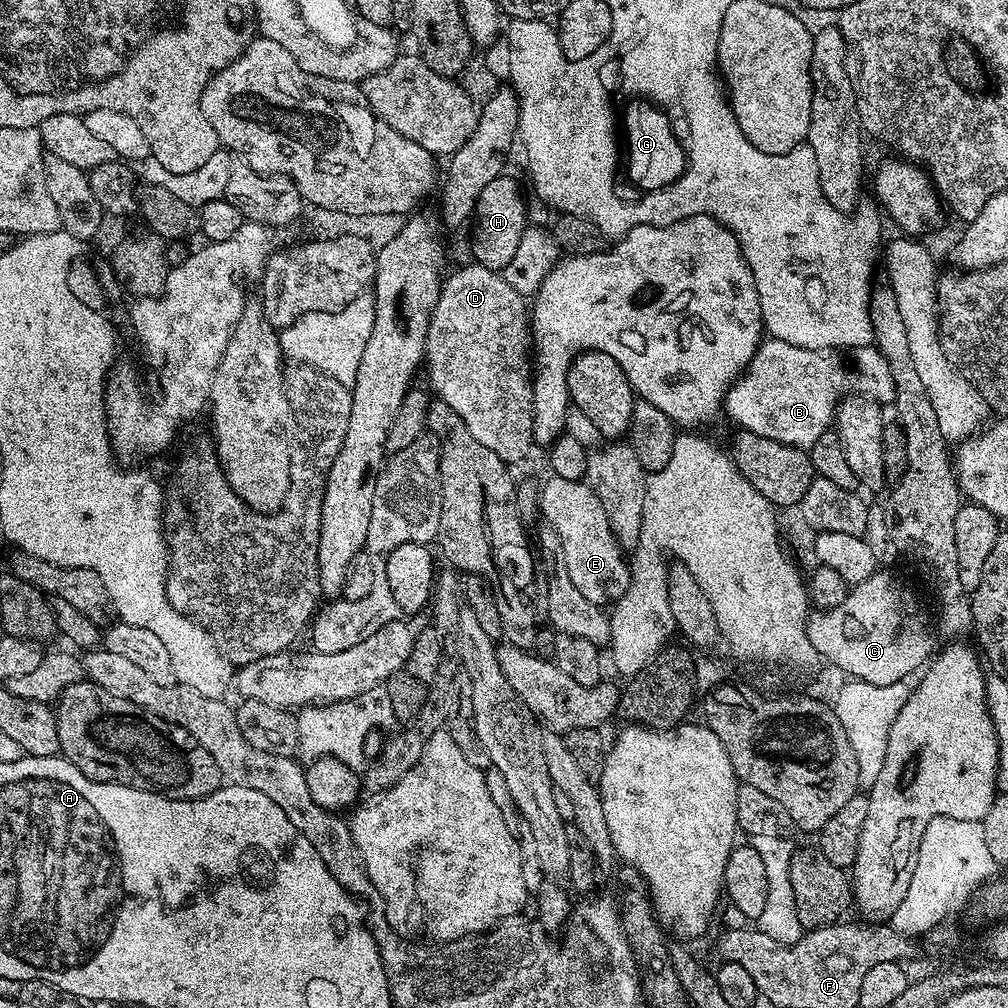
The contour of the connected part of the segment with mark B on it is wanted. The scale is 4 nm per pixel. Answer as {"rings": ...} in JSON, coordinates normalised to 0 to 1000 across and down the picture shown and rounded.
{"rings":[[[762,335],[751,344],[742,364],[722,386],[717,408],[741,429],[802,446],[816,429],[822,428],[833,398],[842,391],[864,393],[877,403],[888,398],[883,359],[865,341],[836,349],[827,345],[797,345]]]}

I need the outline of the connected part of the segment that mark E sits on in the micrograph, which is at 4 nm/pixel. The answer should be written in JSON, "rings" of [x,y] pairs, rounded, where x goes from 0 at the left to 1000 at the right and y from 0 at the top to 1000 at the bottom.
{"rings":[[[553,472],[544,474],[534,488],[534,508],[539,519],[545,520],[554,534],[558,534],[562,565],[565,565],[565,577],[573,581],[577,593],[585,593],[587,599],[603,601],[621,589],[627,576],[627,564],[620,545],[609,534],[605,514],[601,514],[597,498],[593,498],[582,479]]]}

